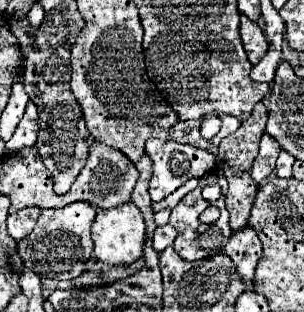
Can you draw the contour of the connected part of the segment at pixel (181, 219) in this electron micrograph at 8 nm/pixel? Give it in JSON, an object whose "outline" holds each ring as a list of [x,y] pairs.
{"outline":[[[228,184],[221,186],[222,195],[221,199],[215,201],[215,205],[220,210],[220,217],[217,219],[217,223],[213,225],[205,225],[199,221],[199,215],[211,205],[209,201],[205,201],[201,197],[201,191],[195,189],[193,193],[187,193],[177,207],[173,207],[171,211],[171,225],[177,229],[177,239],[173,243],[173,249],[187,261],[197,261],[197,259],[207,259],[207,257],[213,257],[213,255],[219,255],[223,251],[223,247],[227,245],[229,237],[231,237],[231,227],[229,227],[229,211],[225,206],[225,195],[227,193]]]}

